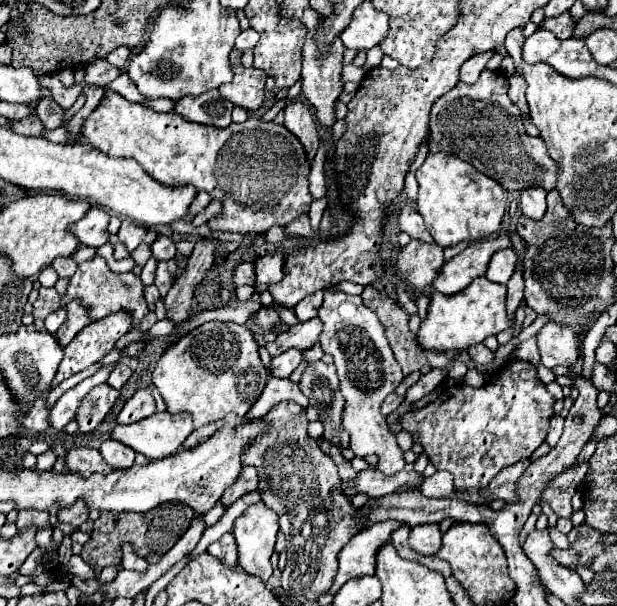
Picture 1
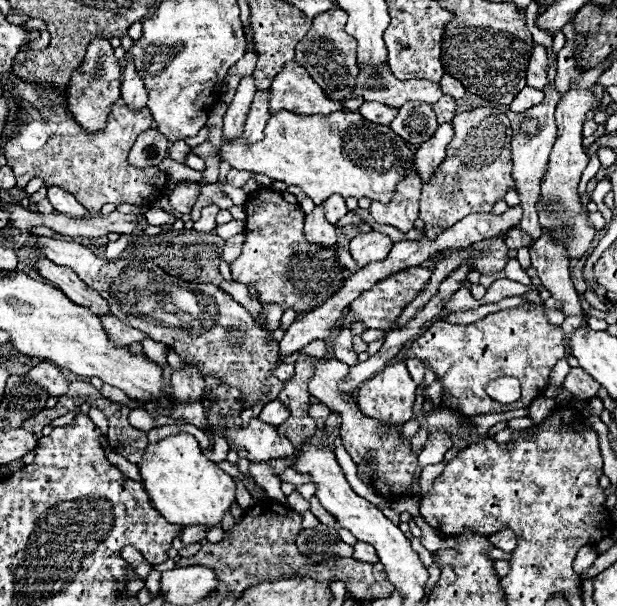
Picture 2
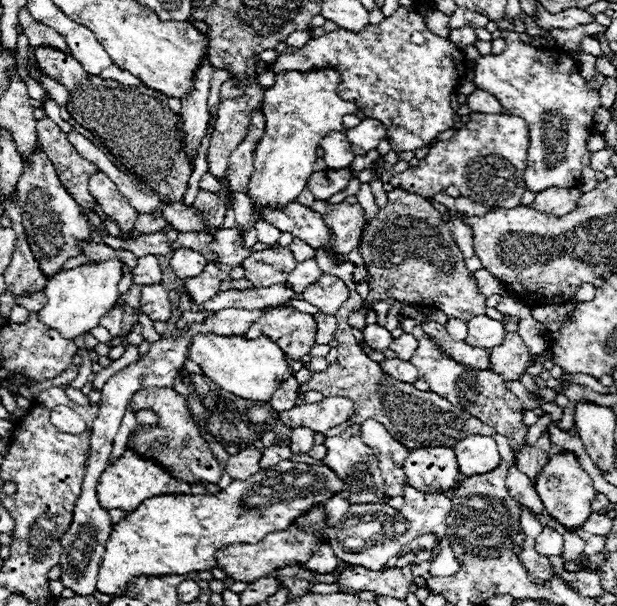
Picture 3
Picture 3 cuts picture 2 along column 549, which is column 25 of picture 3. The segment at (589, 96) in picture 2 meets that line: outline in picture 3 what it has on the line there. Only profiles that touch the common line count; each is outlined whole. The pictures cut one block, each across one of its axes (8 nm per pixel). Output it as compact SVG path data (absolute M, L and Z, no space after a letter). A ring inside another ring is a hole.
M40 146L38 152L32 156L32 164L24 164L24 174L20 176L16 196L16 204L22 208L22 226L26 230L28 244L36 260L40 262L44 274L54 276L62 270L66 258L80 254L80 248L76 244L78 240L92 240L92 230L86 216L82 216L80 206L60 184L52 162L46 158Z

